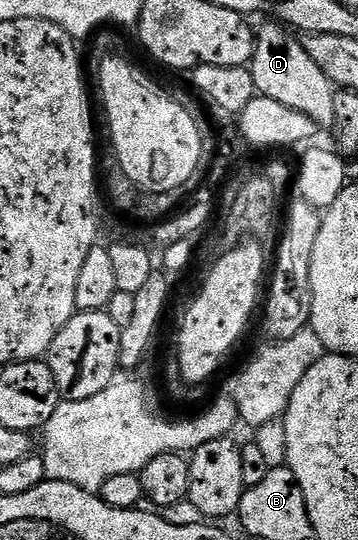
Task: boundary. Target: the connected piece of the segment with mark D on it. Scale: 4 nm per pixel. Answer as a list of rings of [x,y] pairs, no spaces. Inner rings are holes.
[[[276,21],[271,22],[264,28],[259,28],[250,64],[257,92],[263,98],[273,99],[290,109],[309,115],[321,128],[331,128],[336,122],[336,91],[332,80],[312,60],[312,55],[306,53],[303,42],[288,27]]]

